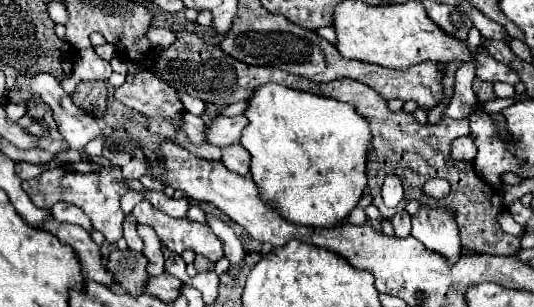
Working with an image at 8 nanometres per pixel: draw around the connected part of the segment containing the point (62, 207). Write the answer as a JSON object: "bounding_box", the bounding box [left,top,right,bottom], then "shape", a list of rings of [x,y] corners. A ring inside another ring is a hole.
{"bounding_box":[52,202,92,230],"shape":[[[58,202],[58,204],[54,204],[52,206],[52,216],[58,220],[58,222],[70,222],[70,224],[78,224],[78,226],[82,226],[84,230],[92,230],[92,222],[88,220],[88,216],[80,210],[80,208],[76,208],[76,206],[72,206],[72,204],[64,204],[64,202]]]}

